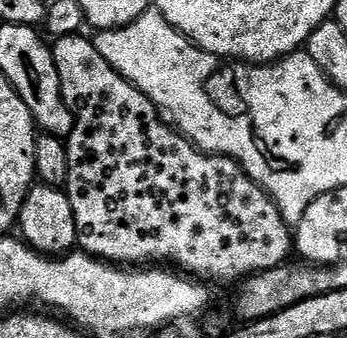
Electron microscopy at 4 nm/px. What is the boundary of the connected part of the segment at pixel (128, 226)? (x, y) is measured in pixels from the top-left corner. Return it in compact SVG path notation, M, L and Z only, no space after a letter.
M69 34L63 38L53 39L52 49L56 72L60 76L60 88L62 99L66 101L66 107L74 116L74 127L69 138L65 139L68 152L68 176L66 177L65 191L68 200L72 204L72 216L76 216L76 232L78 233L77 249L84 254L90 254L93 258L100 258L103 262L111 264L169 264L187 275L207 283L234 282L245 280L251 274L259 274L262 270L271 270L283 265L286 258L292 254L292 230L286 225L286 221L280 216L276 204L262 187L257 186L247 175L246 169L233 158L225 158L222 154L207 154L199 150L189 138L179 134L177 129L160 113L157 106L140 92L100 52L96 52L93 41L82 34Z

